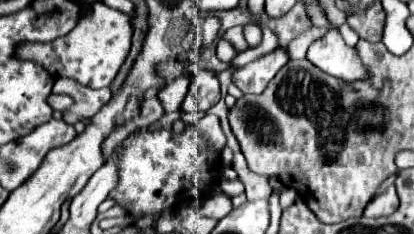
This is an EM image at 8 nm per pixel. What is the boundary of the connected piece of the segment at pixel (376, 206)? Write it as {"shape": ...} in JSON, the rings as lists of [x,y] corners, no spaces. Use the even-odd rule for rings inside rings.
{"shape":[[[390,185],[384,193],[376,195],[364,209],[364,215],[366,217],[384,217],[384,215],[390,215],[392,211],[396,211],[398,207],[398,193],[396,193],[396,187]]]}

